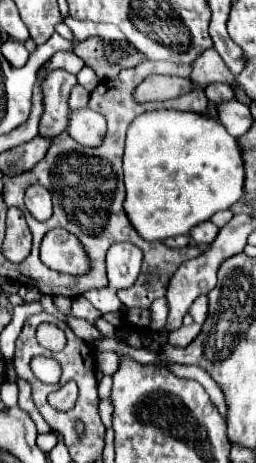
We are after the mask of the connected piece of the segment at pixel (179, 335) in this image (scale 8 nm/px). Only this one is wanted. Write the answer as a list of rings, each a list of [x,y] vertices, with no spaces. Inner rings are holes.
[[[193,323],[189,326],[183,325],[179,329],[168,333],[168,343],[173,346],[188,346],[201,332],[201,325]]]

